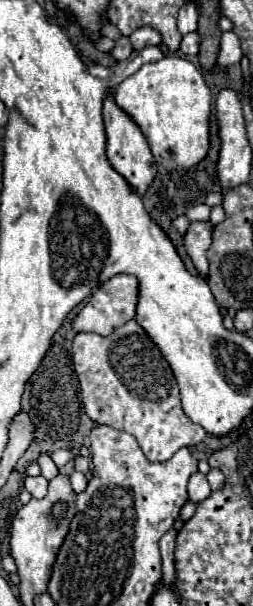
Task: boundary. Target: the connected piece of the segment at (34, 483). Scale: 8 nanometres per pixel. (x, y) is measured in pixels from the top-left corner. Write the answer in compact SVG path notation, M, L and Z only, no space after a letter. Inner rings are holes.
M25 477L23 479L23 487L35 497L35 499L41 499L41 497L45 497L47 495L47 479L45 477Z

